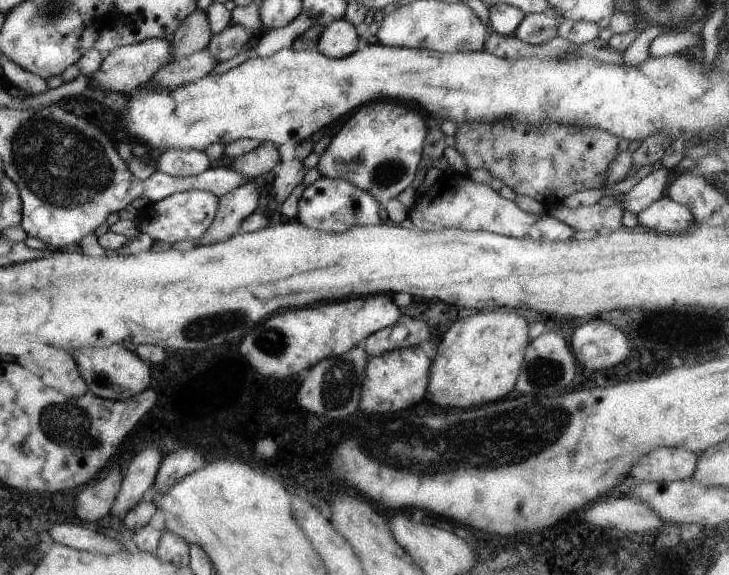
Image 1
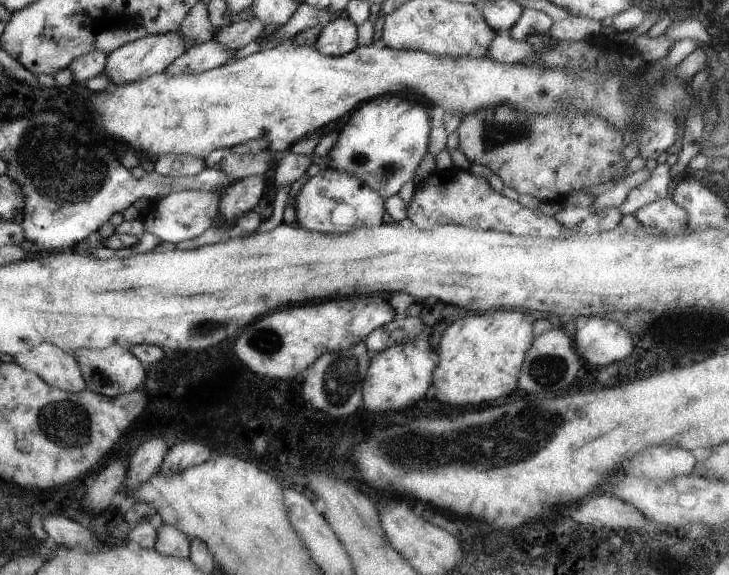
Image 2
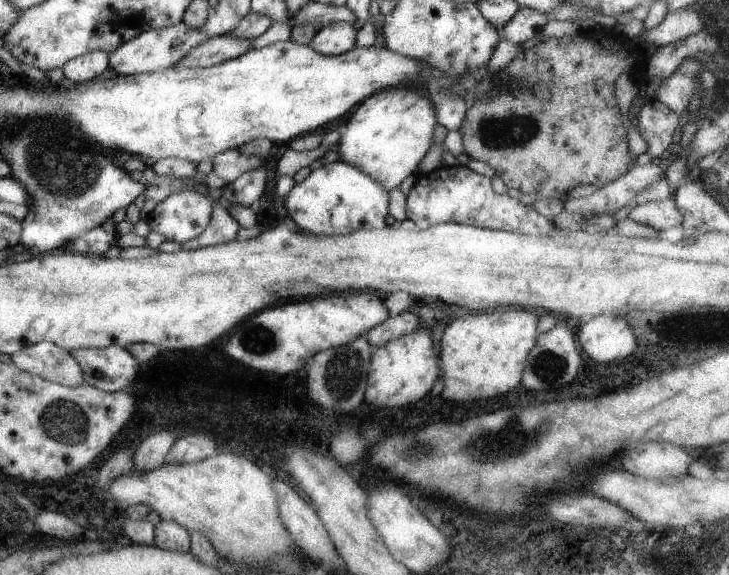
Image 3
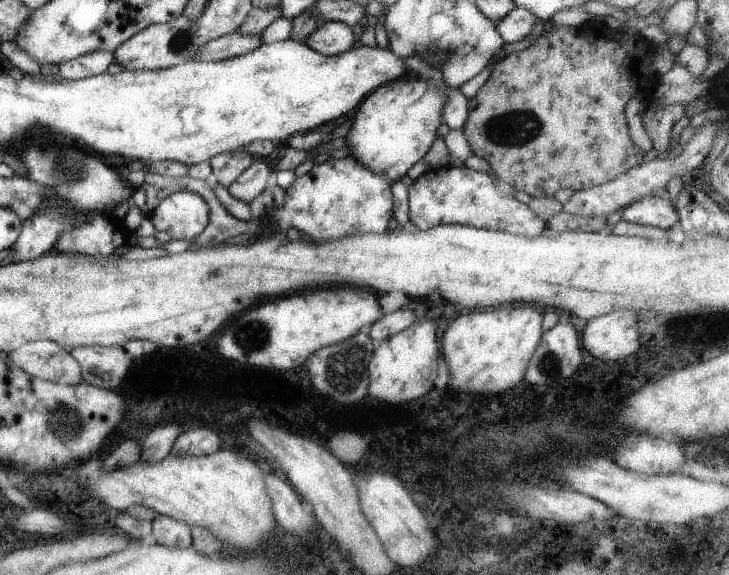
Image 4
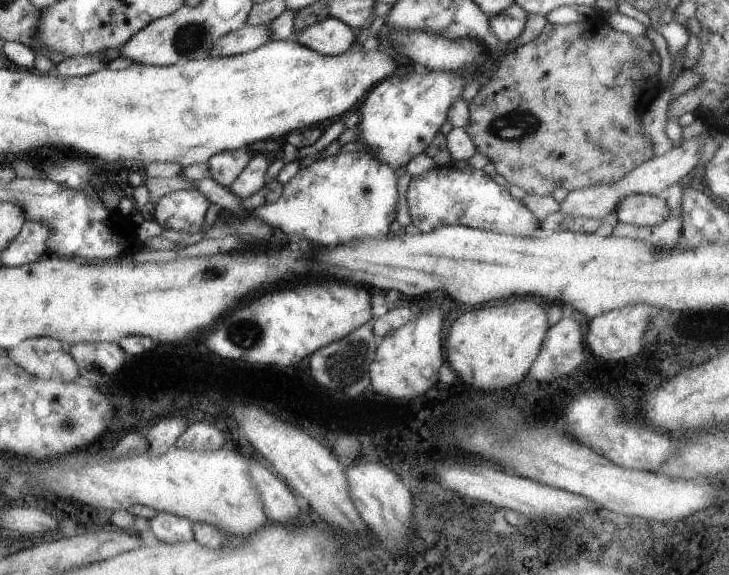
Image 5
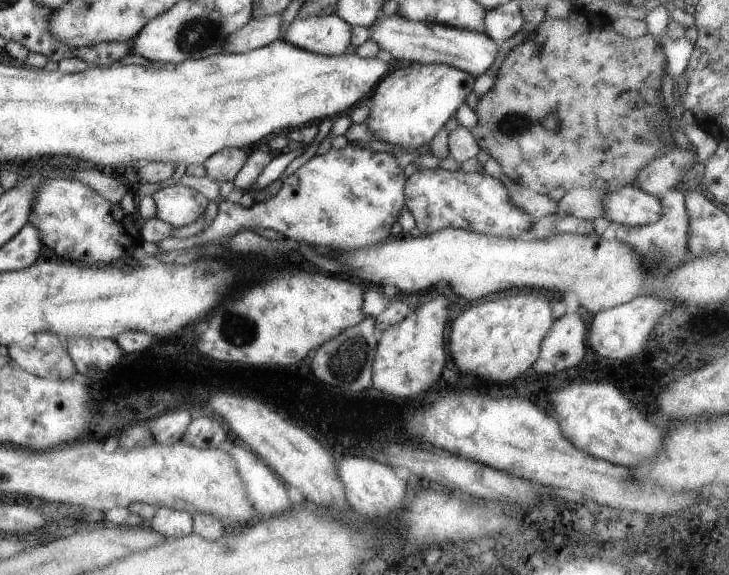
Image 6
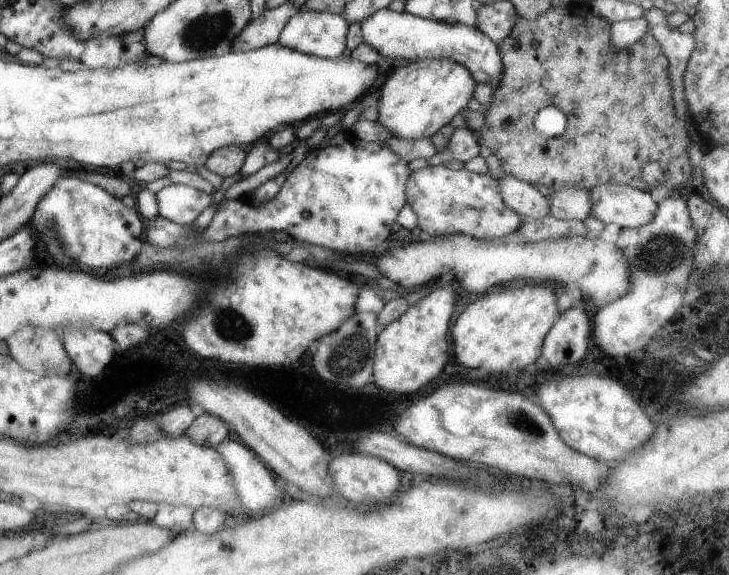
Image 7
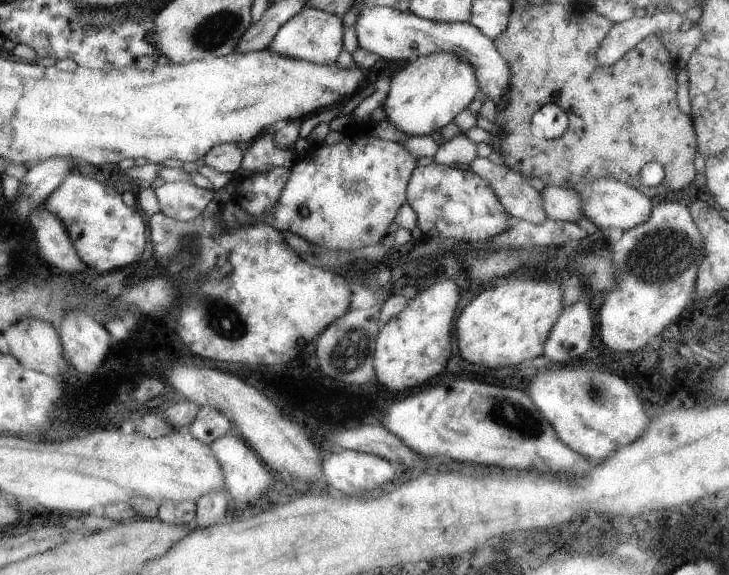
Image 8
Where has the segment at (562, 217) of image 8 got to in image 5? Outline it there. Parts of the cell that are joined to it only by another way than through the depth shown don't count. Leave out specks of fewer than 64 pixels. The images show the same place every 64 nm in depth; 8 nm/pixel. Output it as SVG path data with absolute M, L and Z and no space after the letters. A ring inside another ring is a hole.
M690 138L682 146L674 146L664 155L652 157L639 164L616 182L570 190L565 200L560 203L561 211L573 217L603 219L613 212L615 206L624 197L630 195L663 196L668 188L674 183L679 183L686 174L696 168L696 165L701 162L700 156L702 156L702 139Z

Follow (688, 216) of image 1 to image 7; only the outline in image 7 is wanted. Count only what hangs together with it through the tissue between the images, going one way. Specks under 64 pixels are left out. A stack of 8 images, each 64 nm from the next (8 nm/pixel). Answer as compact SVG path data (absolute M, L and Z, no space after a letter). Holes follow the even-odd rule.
M604 183L589 193L593 206L591 216L606 224L618 224L620 228L652 222L659 205L648 190L628 185Z

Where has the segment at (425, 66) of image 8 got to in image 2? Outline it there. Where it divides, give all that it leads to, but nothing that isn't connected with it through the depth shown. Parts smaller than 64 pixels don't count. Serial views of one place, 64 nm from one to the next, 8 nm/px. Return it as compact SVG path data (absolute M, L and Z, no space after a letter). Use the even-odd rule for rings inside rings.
M385 94L364 101L331 150L322 159L326 168L346 171L367 183L382 198L397 195L406 182L413 179L429 144L430 120L427 105L406 100L405 94Z

